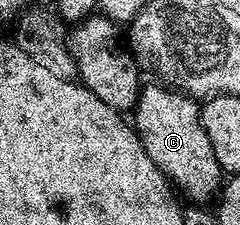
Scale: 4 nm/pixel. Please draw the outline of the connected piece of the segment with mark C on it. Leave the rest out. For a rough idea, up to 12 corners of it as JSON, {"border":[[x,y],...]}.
{"border":[[141,88],[134,128],[152,165],[189,202],[222,170],[197,98]]}

